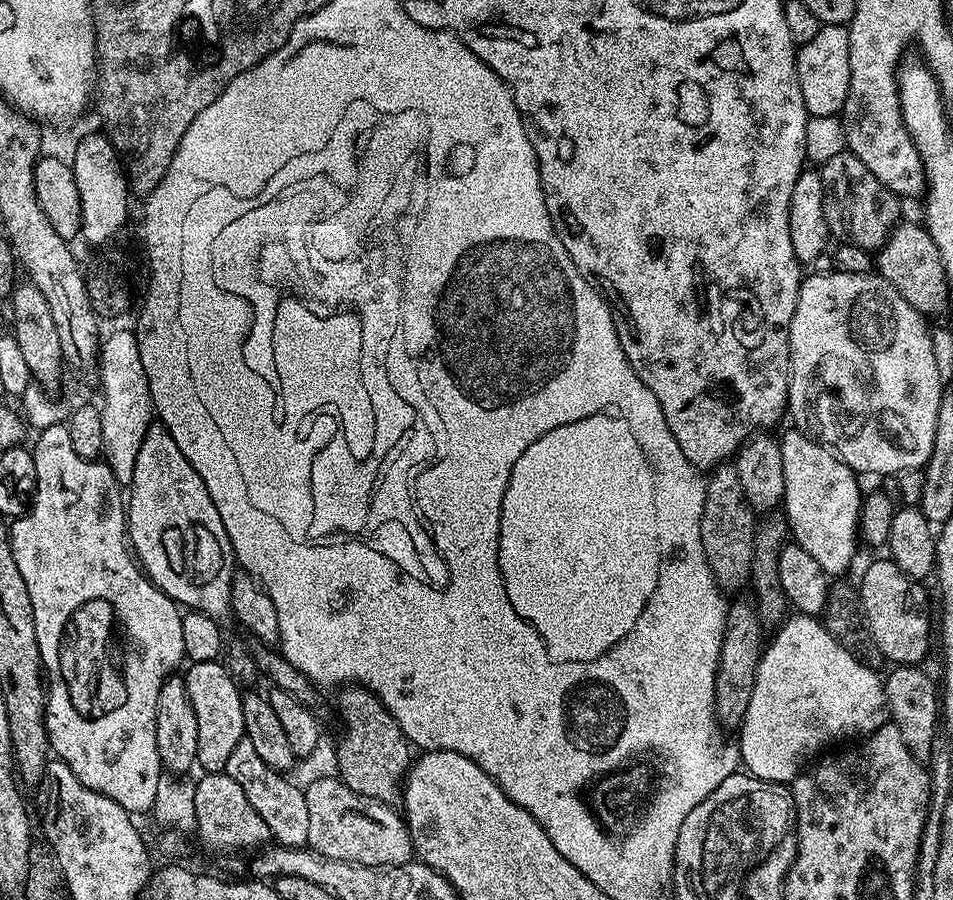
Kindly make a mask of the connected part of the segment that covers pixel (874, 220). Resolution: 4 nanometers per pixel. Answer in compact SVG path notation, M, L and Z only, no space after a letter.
M847 150L834 154L819 173L824 183L824 217L831 239L875 253L888 241L888 235L901 219L897 196L882 186L882 182L862 166L860 159Z

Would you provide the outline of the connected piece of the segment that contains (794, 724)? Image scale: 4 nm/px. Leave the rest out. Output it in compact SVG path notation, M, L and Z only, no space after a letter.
M789 615L775 632L776 637L767 641L757 664L753 692L738 728L738 751L743 767L751 775L775 784L788 784L800 775L809 763L807 760L819 748L826 747L831 740L870 735L889 719L890 709L884 694L884 680L876 677L877 669L865 664L853 652L847 652L817 617Z

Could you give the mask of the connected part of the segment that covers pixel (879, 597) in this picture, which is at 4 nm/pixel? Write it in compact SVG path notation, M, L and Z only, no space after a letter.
M883 558L884 560L876 560L872 565L869 566L868 569L864 572L864 577L861 578L860 584L858 583L858 591L860 593L860 597L862 598L862 606L866 610L866 622L870 626L870 634L874 638L874 642L876 643L876 648L879 650L881 657L885 661L893 660L891 663L896 666L920 666L925 662L924 655L928 652L928 647L932 644L932 626L934 630L934 624L928 621L928 592L924 589L925 585L921 583L919 580L912 580L908 577L902 570L898 570L898 566L896 563L892 561L891 558Z

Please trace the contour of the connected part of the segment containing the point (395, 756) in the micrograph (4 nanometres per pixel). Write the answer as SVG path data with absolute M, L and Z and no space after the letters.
M344 686L336 696L336 708L344 719L344 737L336 744L336 768L339 779L343 780L350 790L362 794L371 800L383 804L399 805L402 800L402 777L407 773L413 759L413 745L406 738L402 726L394 722L390 710L382 706L382 702L363 686Z

